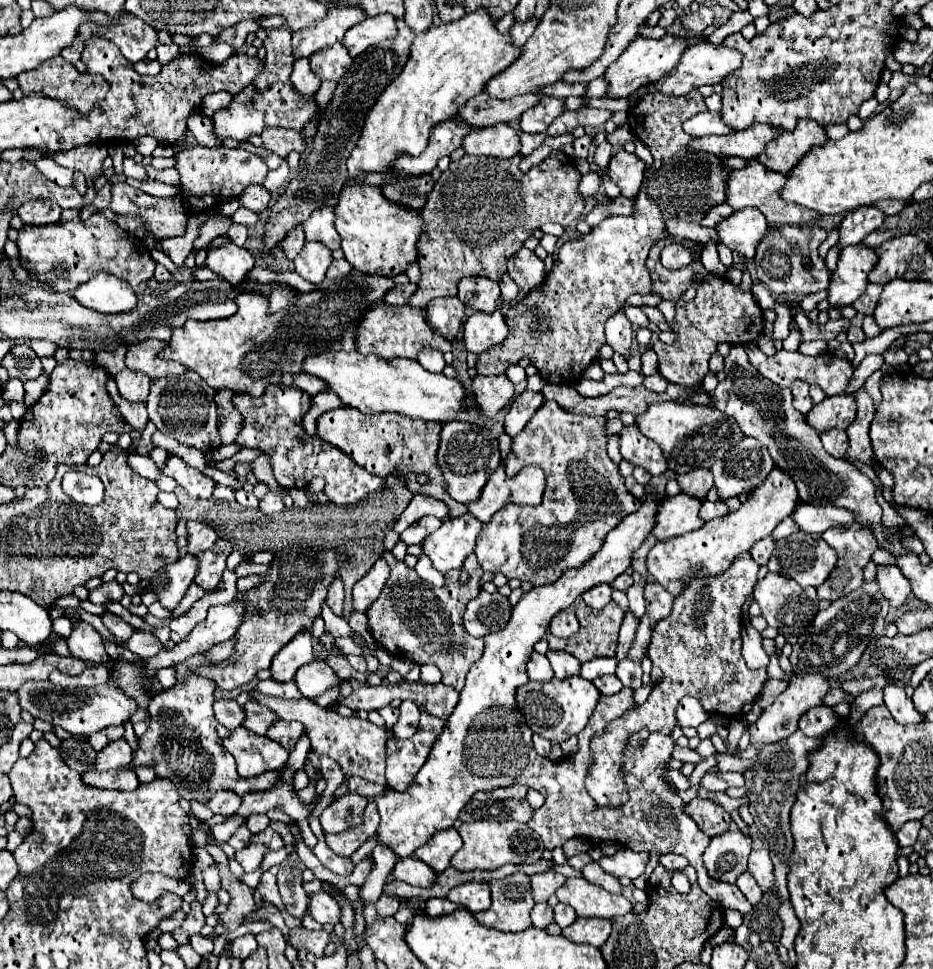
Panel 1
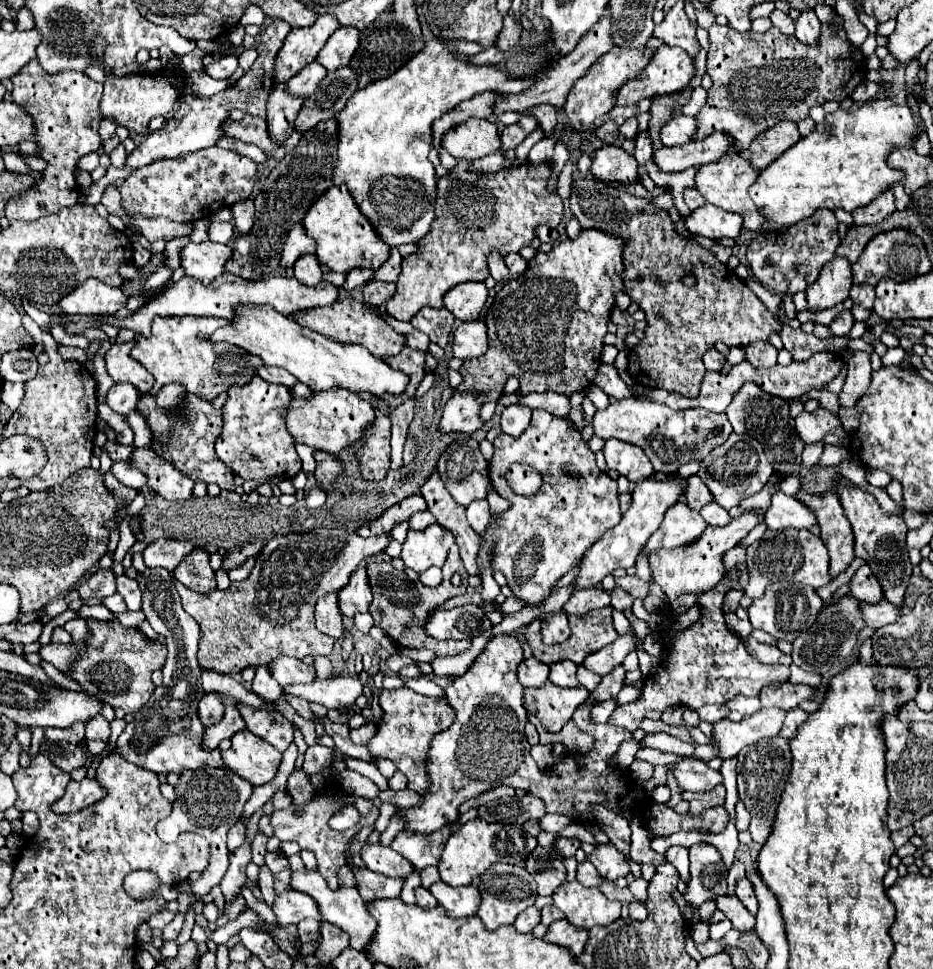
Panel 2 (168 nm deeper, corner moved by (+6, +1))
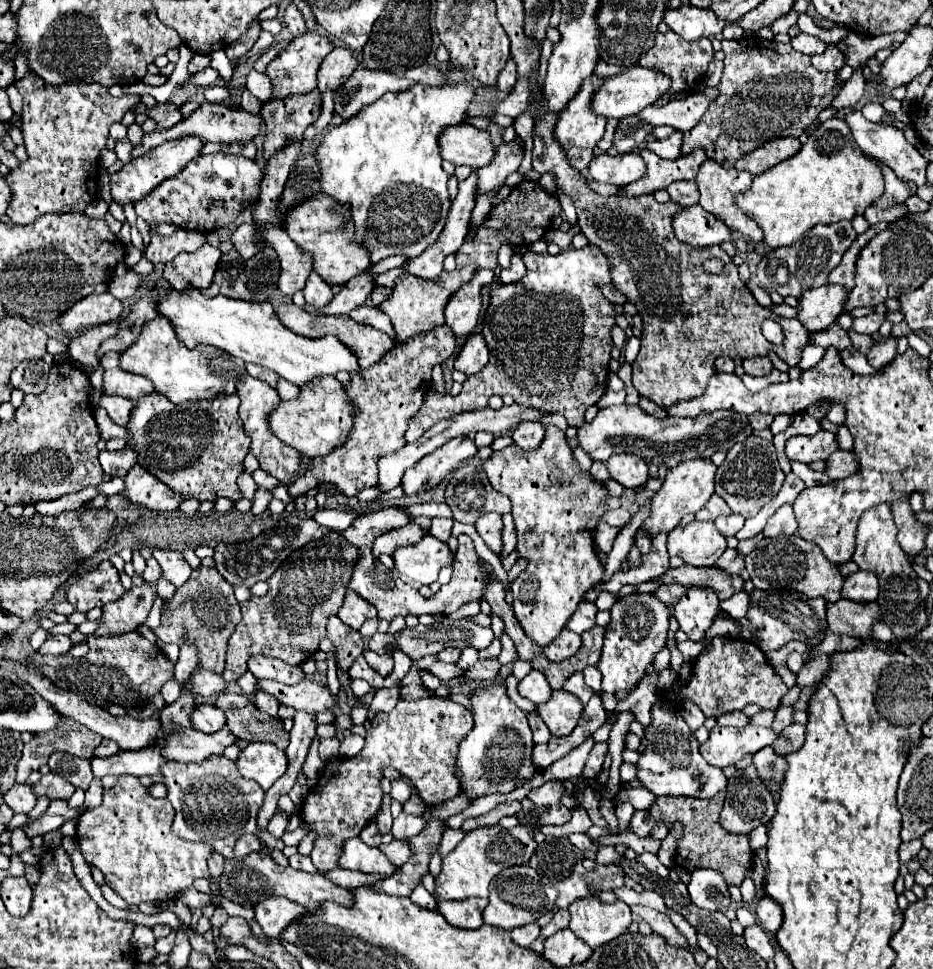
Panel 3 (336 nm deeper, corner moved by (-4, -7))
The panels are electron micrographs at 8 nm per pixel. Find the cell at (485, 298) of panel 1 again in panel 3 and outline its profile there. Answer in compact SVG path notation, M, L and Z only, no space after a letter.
M485 268L475 272L475 276L451 294L445 306L445 324L455 336L469 336L477 326L481 310L481 288L493 282L493 270Z

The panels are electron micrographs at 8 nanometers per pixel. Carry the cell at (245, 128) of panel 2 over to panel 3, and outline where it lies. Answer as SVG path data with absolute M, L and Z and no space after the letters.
M203 102L189 118L181 120L181 122L175 124L173 128L167 128L167 130L165 130L165 128L157 128L157 130L145 134L145 136L141 138L141 144L139 144L139 146L133 146L131 156L133 156L133 158L139 158L139 156L151 152L153 148L157 148L159 144L163 144L163 142L167 142L167 140L177 140L177 138L185 138L185 136L197 136L197 138L201 138L201 140L205 140L205 142L223 142L223 144L227 144L227 142L235 142L235 140L237 140L237 142L251 140L251 138L257 136L259 132L261 132L261 118L255 116L255 114L251 114L251 112L247 112L247 110L243 110L243 108L239 108L239 102L237 102L237 104L233 102L231 108L229 108L227 104Z

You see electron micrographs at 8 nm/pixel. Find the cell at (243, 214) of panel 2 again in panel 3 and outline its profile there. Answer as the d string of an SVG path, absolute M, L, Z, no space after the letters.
M241 224L233 236L231 236L233 248L241 254L241 258L249 260L259 252L259 246L255 246L255 230L251 230L251 224Z

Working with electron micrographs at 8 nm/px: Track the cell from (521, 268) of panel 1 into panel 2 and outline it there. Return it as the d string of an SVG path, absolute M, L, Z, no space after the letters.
M515 252L505 256L505 264L507 264L511 276L521 276L527 270L527 262L521 258L521 254L515 254Z

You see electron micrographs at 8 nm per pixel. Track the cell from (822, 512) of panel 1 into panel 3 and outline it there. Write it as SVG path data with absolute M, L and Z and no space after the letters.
M783 504L765 524L763 536L779 536L779 534L795 534L797 522L791 504Z

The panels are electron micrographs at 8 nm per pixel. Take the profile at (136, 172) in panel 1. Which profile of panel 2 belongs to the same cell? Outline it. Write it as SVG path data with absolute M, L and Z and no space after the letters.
M119 144L111 154L109 154L109 158L111 158L111 164L115 166L115 168L125 168L125 160L127 160L127 152L125 152L125 148L123 148L123 144Z

